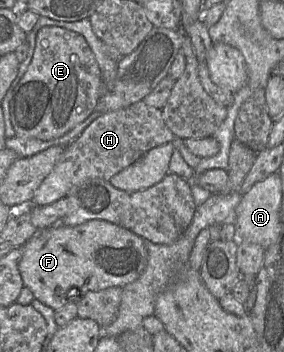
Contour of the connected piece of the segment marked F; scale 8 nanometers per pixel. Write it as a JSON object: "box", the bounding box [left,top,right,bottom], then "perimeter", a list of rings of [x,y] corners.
{"box":[18,220,148,311],"perimeter":[[[90,220],[75,226],[56,224],[37,230],[21,247],[18,269],[34,298],[54,311],[87,292],[123,287],[135,281],[148,261],[145,239],[105,220]]]}

